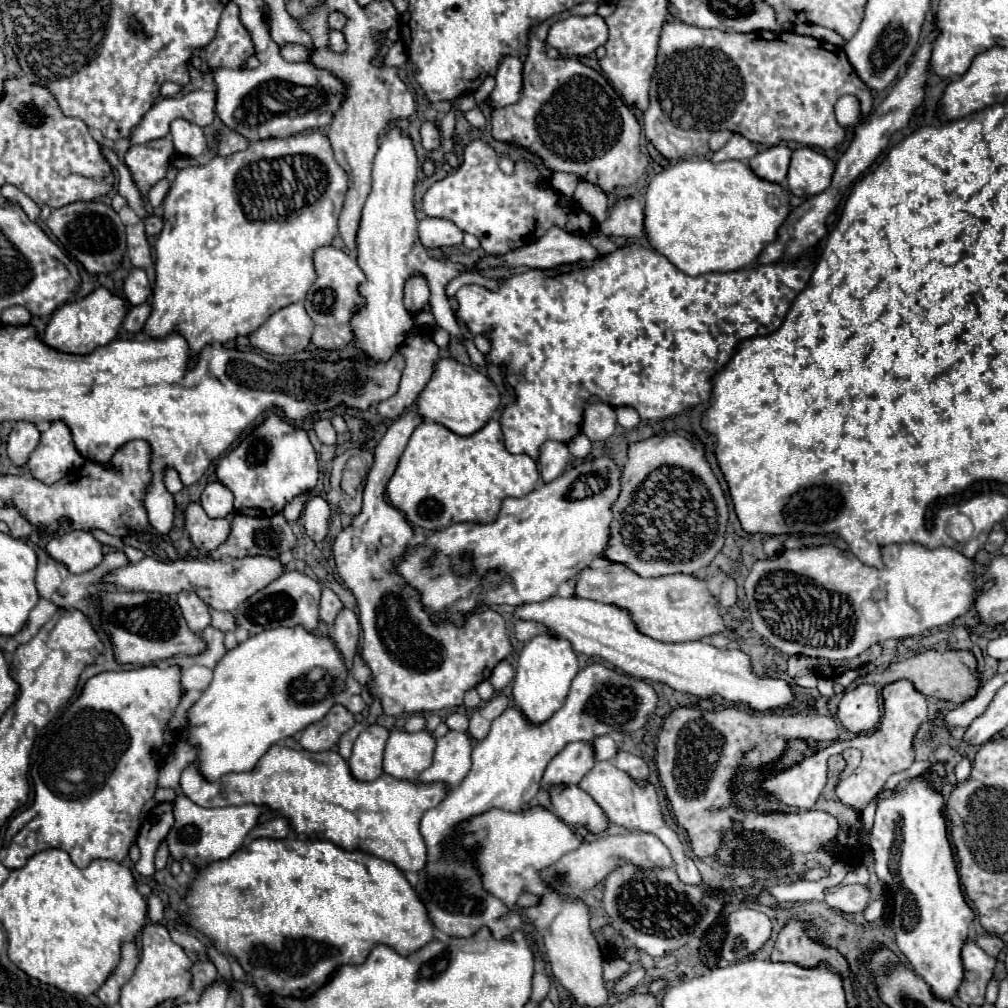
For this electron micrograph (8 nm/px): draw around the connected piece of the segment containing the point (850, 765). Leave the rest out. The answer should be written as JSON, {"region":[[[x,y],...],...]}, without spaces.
{"region":[[[847,749],[847,751],[843,753],[843,757],[845,757],[845,761],[847,761],[843,773],[849,775],[849,773],[853,773],[853,771],[859,767],[859,763],[861,763],[861,753],[859,753],[857,749]]]}

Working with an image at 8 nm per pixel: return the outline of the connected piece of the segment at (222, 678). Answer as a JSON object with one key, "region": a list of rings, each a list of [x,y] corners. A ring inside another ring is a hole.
{"region":[[[301,625],[267,629],[249,637],[235,649],[227,651],[213,673],[215,677],[211,685],[189,709],[187,723],[187,737],[199,747],[199,769],[209,781],[217,781],[221,775],[233,771],[251,771],[271,745],[295,735],[297,731],[303,731],[315,721],[321,721],[335,705],[335,695],[347,687],[345,657],[337,649],[335,641],[325,635],[309,633]],[[313,669],[323,669],[323,677],[317,675],[311,679],[309,675]]]}

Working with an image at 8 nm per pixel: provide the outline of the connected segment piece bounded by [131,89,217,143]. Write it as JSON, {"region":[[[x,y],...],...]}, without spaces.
{"region":[[[189,91],[177,97],[165,97],[157,101],[149,113],[143,117],[139,127],[133,129],[131,143],[149,143],[153,139],[163,139],[169,135],[169,125],[173,119],[187,119],[199,127],[207,127],[215,117],[215,91]]]}

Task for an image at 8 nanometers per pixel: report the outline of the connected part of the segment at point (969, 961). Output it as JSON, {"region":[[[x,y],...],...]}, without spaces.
{"region":[[[969,937],[961,951],[963,959],[963,983],[959,985],[959,999],[967,1005],[983,1005],[985,1003],[985,987],[991,981],[995,957],[989,957],[973,937]]]}

